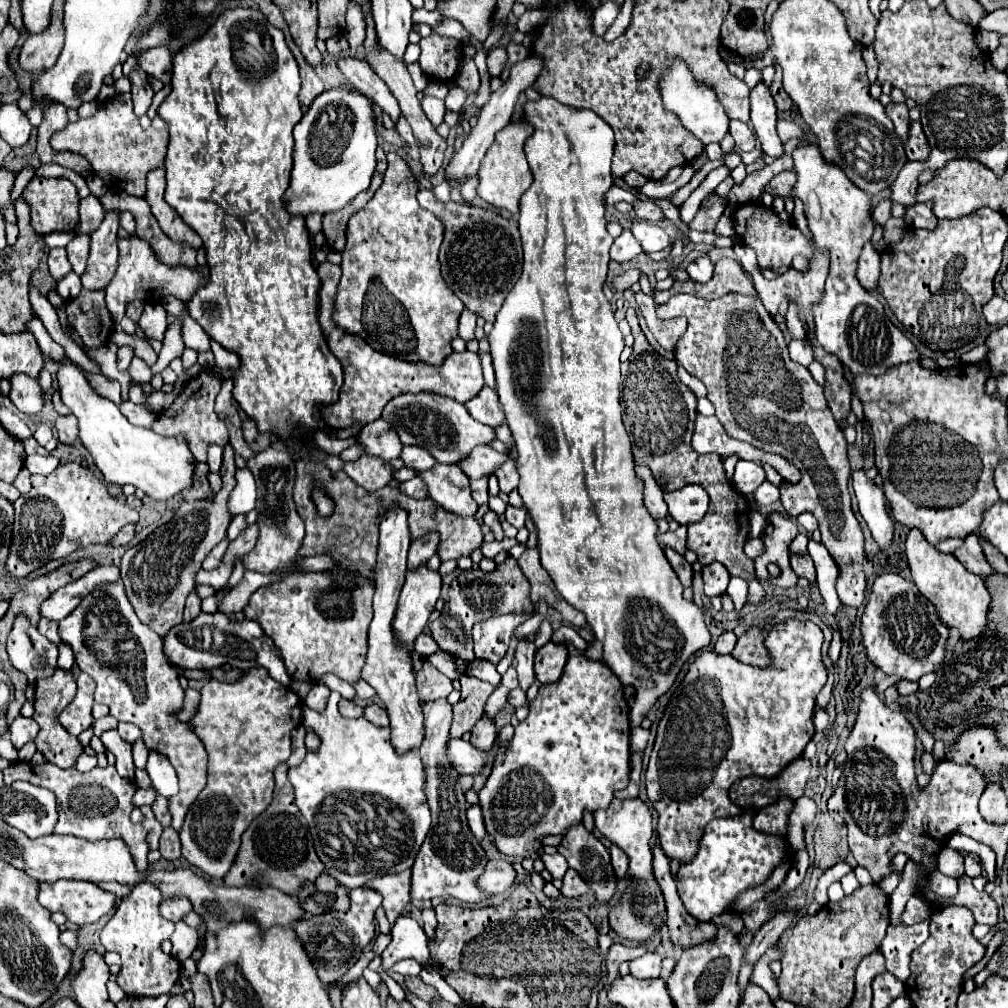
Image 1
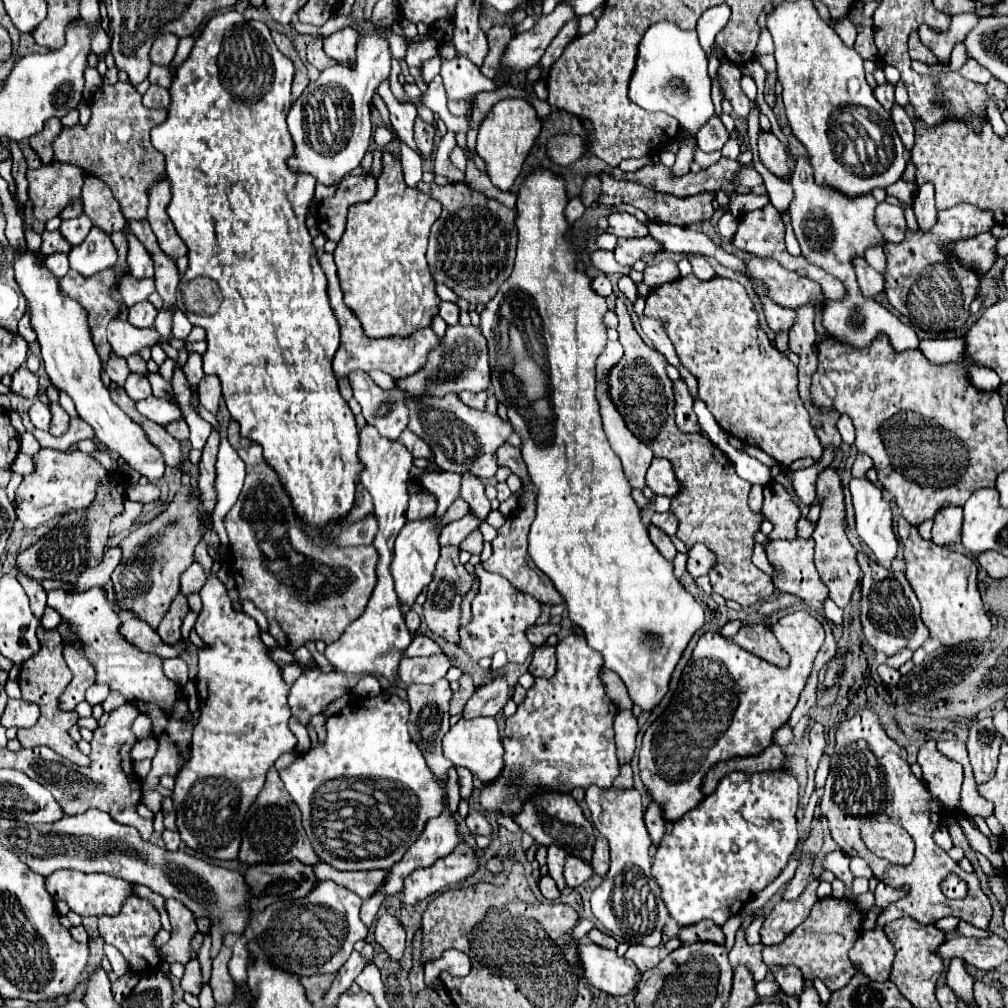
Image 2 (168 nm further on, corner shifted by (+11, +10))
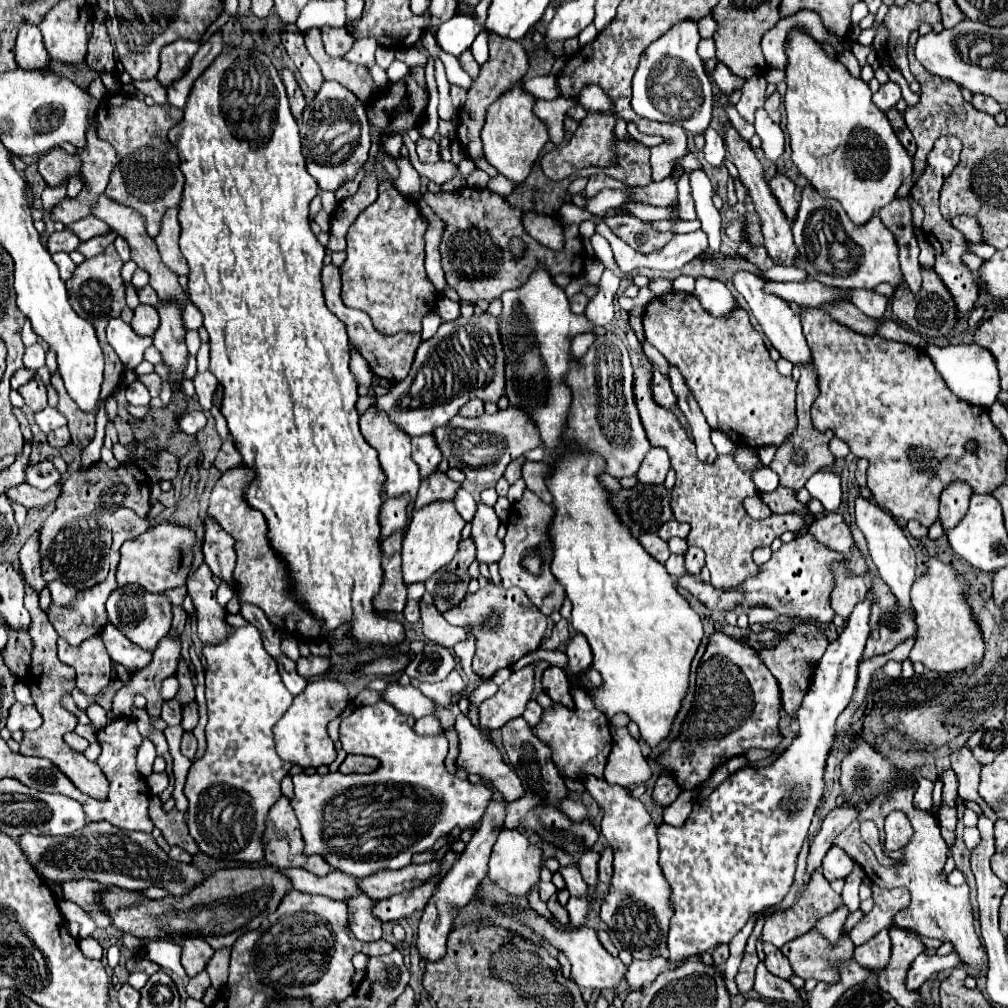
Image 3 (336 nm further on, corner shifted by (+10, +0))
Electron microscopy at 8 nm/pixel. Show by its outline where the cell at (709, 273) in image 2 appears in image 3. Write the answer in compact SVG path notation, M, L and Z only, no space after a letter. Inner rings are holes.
M699 276L697 278L697 286L693 290L693 294L699 298L701 306L715 314L715 316L725 316L727 312L731 312L737 304L733 294L727 290L727 286L717 280L717 278L707 278L707 276Z

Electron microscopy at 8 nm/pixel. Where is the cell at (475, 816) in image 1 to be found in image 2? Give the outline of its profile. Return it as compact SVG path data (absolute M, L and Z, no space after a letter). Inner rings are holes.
M470 812L470 816L466 818L466 824L468 828L474 832L474 834L482 834L482 836L490 836L494 832L494 826L486 820L484 814L480 812Z

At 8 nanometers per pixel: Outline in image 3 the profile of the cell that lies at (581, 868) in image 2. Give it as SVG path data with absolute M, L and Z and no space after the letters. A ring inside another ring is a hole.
M589 850L577 862L577 868L579 868L585 884L589 884L589 888L595 888L595 884L597 884L597 860L599 860L599 854Z

